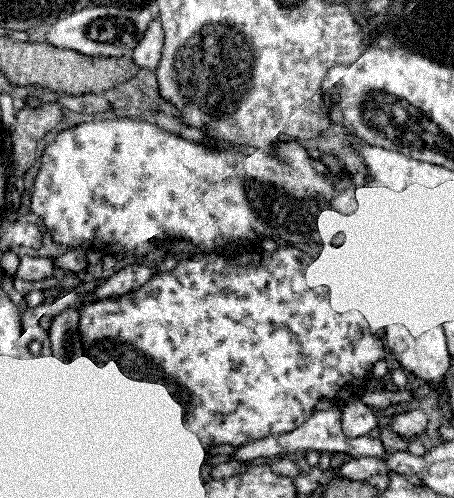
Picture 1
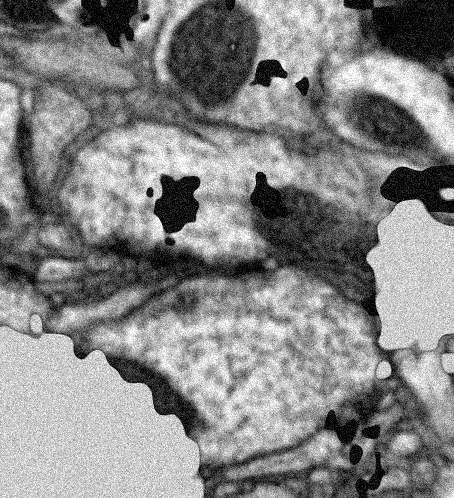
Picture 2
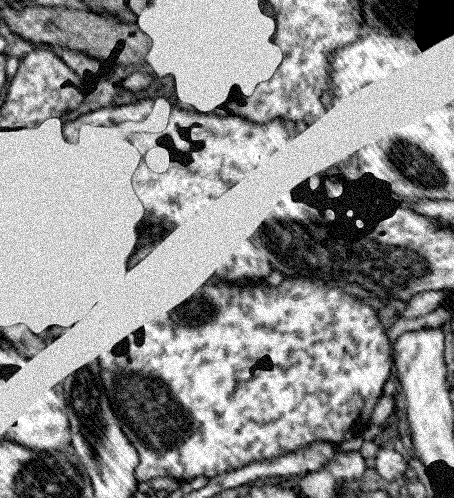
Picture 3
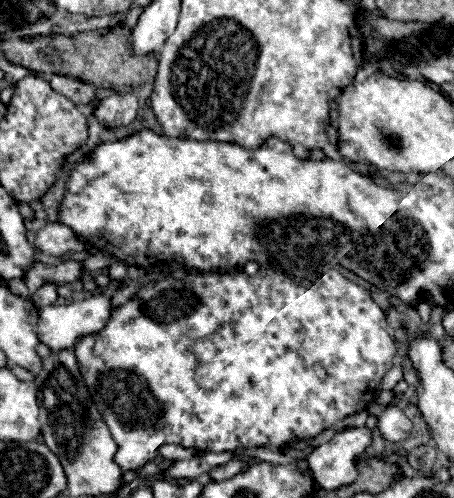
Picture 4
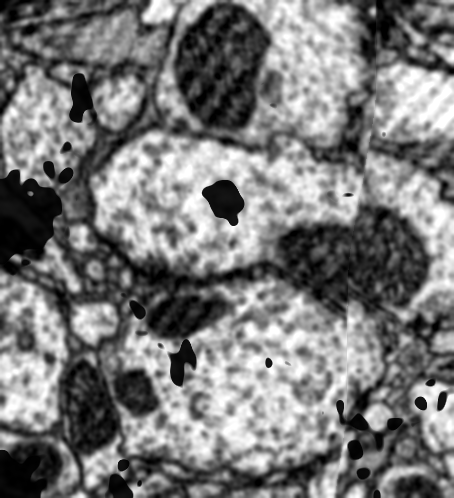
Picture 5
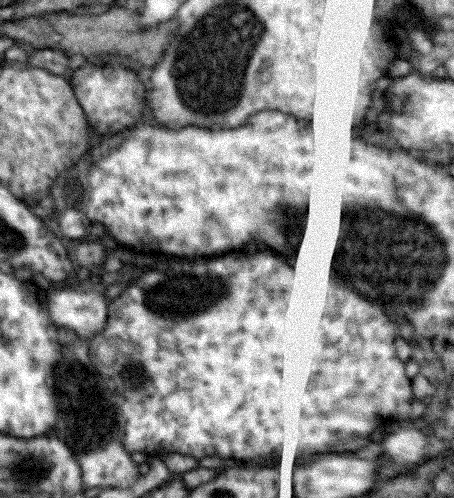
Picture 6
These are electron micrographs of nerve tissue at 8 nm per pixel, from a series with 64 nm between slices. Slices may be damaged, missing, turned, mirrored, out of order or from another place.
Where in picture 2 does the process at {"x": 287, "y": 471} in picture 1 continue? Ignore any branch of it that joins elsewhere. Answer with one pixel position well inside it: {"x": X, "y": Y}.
{"x": 301, "y": 486}

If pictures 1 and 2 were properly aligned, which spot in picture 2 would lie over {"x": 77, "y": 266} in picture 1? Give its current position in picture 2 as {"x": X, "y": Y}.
{"x": 97, "y": 267}

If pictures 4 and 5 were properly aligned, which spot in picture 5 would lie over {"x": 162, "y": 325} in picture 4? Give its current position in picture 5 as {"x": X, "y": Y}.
{"x": 164, "y": 336}

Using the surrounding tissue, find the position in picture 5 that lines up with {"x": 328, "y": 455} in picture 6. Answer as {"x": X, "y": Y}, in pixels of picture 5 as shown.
{"x": 330, "y": 463}

